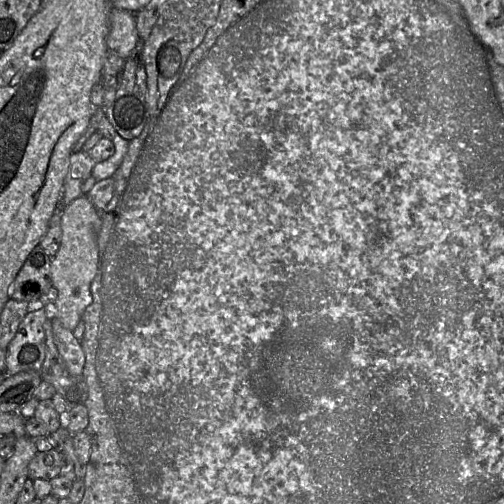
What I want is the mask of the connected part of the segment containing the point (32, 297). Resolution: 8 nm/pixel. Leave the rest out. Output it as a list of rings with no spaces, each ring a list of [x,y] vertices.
[[[40,245],[36,246],[16,275],[10,288],[10,298],[37,305],[39,298],[52,287],[51,260],[52,257]]]

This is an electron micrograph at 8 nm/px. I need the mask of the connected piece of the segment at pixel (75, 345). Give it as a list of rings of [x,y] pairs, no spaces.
[[[56,317],[51,318],[51,325],[55,344],[68,372],[72,376],[83,377],[85,354],[80,341]]]

